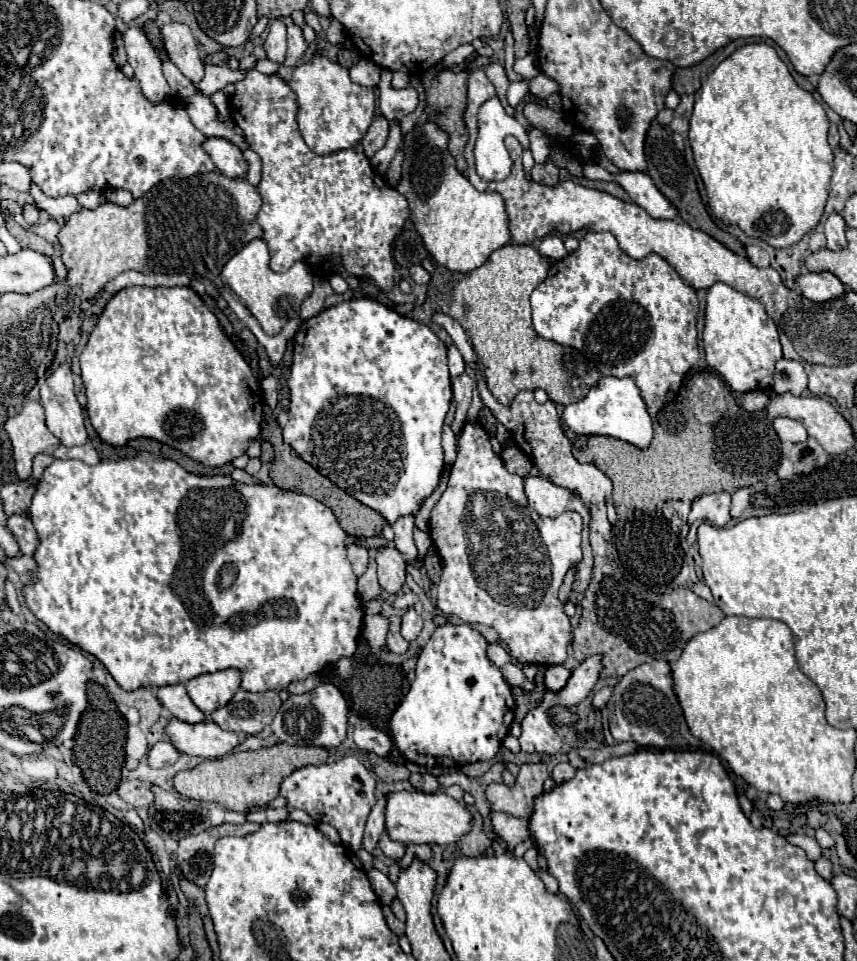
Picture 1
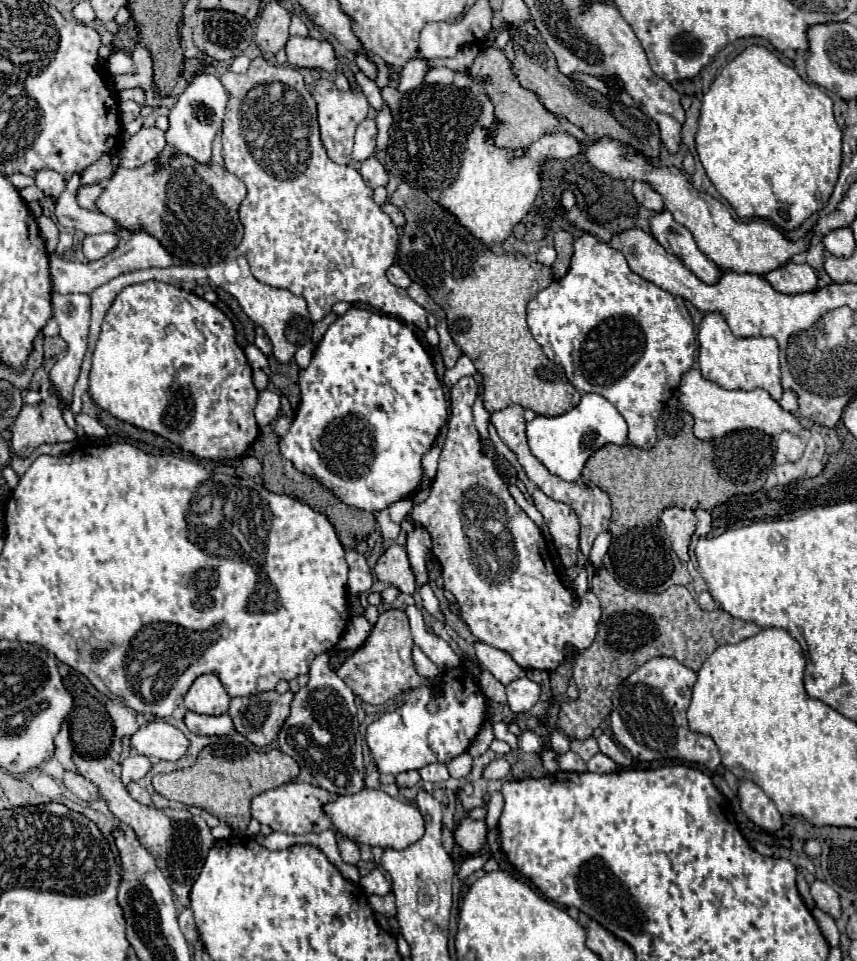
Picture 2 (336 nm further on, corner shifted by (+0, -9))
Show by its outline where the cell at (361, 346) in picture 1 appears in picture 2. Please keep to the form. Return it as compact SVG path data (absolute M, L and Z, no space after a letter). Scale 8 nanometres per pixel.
M352 306L340 316L314 350L310 366L300 370L300 408L284 438L280 452L296 470L316 478L344 504L378 514L390 504L410 498L422 484L422 456L432 448L448 418L448 406L434 362L402 320Z

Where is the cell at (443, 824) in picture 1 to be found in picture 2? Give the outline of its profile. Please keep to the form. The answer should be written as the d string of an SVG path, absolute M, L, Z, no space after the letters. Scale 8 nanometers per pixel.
M364 788L352 796L338 796L336 802L330 802L328 806L324 806L324 810L332 818L336 830L358 844L404 850L410 844L418 842L424 834L424 818L420 810L414 804L396 800L382 790Z

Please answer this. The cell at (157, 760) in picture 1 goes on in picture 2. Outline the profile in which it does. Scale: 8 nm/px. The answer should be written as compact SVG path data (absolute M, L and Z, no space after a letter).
M132 752L128 758L122 760L122 782L138 782L140 778L144 778L152 768L152 762L148 756Z

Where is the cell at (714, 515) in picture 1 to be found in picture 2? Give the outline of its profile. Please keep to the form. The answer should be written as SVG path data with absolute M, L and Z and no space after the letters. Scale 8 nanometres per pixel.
M666 508L662 512L662 524L666 526L666 534L672 542L672 548L680 556L680 560L688 562L688 544L690 536L696 530L696 514L694 510L684 508Z

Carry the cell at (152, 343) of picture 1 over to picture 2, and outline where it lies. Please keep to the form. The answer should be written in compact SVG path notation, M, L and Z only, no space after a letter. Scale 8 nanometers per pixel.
M148 280L148 282L142 282L142 284L126 286L116 296L114 304L110 306L110 310L108 310L104 322L102 322L102 332L100 332L100 338L98 338L98 344L96 344L96 352L92 356L88 394L90 394L92 402L98 408L110 412L114 418L118 418L122 422L128 422L132 426L138 426L142 430L154 432L158 436L164 436L166 440L170 440L178 448L182 448L182 450L186 450L186 452L190 452L190 454L194 454L202 460L220 462L220 460L230 460L230 458L242 458L248 452L248 448L252 446L252 442L258 438L258 432L260 432L260 428L256 424L256 418L254 418L254 406L256 406L256 400L258 400L258 390L252 384L252 368L246 362L246 356L244 356L242 348L236 344L234 334L236 334L234 326L226 318L226 314L222 314L214 304L206 302L204 298L196 296L194 292L188 292L188 290L182 290L178 286L158 282L158 280Z

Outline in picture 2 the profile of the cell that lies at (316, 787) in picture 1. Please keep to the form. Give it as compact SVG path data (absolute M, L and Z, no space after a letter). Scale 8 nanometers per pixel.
M290 782L282 784L278 788L272 788L252 800L252 818L256 818L260 824L268 824L272 830L288 832L288 834L304 834L304 832L322 832L332 830L334 824L330 816L322 810L328 802L334 802L338 796L306 782Z

